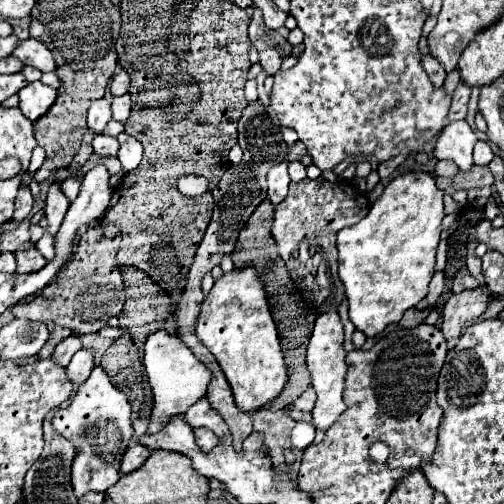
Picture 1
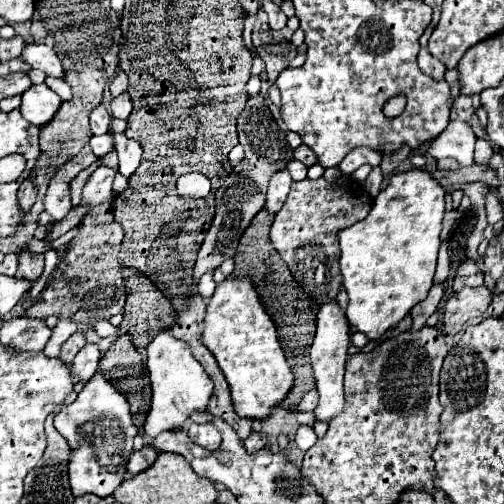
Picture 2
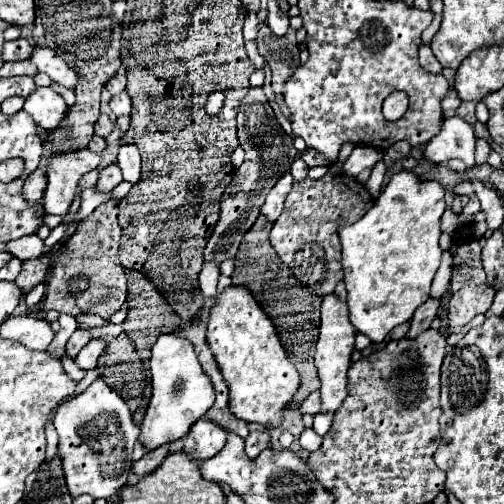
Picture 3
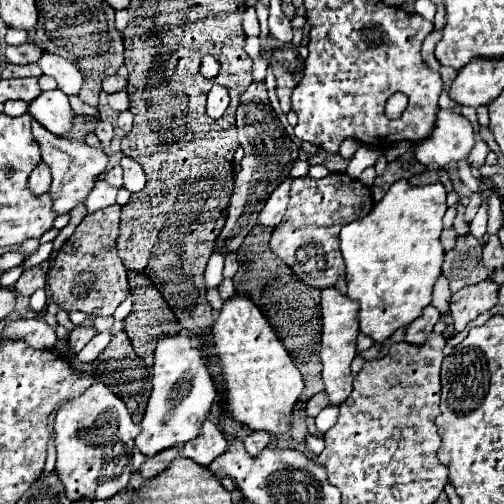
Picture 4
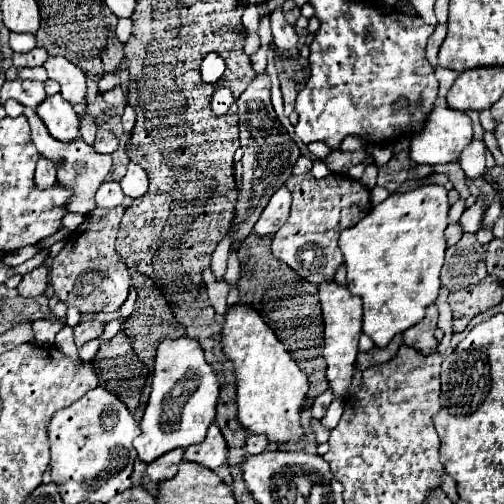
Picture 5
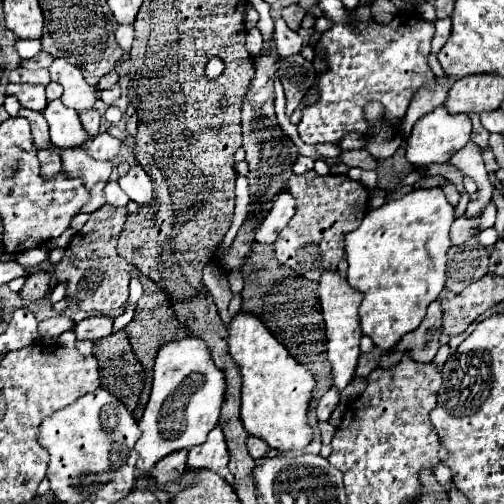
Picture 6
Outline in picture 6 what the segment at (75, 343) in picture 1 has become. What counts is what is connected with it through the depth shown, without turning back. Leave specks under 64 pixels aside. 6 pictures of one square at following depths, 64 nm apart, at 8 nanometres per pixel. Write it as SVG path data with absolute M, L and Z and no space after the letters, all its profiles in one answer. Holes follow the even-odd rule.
M92 316L92 318L84 318L74 326L76 332L76 340L100 340L106 338L108 334L112 334L112 318L104 318L104 316Z

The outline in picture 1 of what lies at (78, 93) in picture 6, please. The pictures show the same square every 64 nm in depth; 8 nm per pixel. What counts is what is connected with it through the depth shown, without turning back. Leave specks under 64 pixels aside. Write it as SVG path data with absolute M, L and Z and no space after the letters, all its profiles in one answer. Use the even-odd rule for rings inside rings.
M34 38L20 40L18 46L12 50L12 56L22 60L28 66L38 68L40 72L54 72L54 64L56 64L54 56L40 40Z

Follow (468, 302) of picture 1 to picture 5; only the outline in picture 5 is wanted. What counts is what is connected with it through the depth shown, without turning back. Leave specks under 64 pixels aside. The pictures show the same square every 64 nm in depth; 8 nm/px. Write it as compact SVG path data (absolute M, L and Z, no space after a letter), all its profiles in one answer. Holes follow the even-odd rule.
M486 276L474 286L466 286L458 292L450 292L448 302L454 314L454 332L462 332L470 320L500 304L502 300L502 284L494 276Z

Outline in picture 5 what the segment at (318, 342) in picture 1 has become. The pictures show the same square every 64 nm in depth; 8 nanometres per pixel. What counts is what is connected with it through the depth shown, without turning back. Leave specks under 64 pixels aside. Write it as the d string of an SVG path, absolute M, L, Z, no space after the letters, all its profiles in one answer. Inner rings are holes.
M324 282L320 284L320 304L322 304L322 316L324 316L324 350L322 356L328 364L326 378L330 384L330 390L336 398L344 398L350 390L352 382L352 370L358 354L358 338L362 334L362 300L358 296L352 296L346 288L338 286L336 282Z

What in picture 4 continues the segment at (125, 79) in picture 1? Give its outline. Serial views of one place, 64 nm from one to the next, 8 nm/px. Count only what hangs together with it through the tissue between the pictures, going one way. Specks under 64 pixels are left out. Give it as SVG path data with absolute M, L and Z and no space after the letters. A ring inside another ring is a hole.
M114 74L114 76L108 76L104 82L102 82L102 90L112 94L112 92L118 92L118 90L124 90L126 88L126 80L120 76L120 74Z

